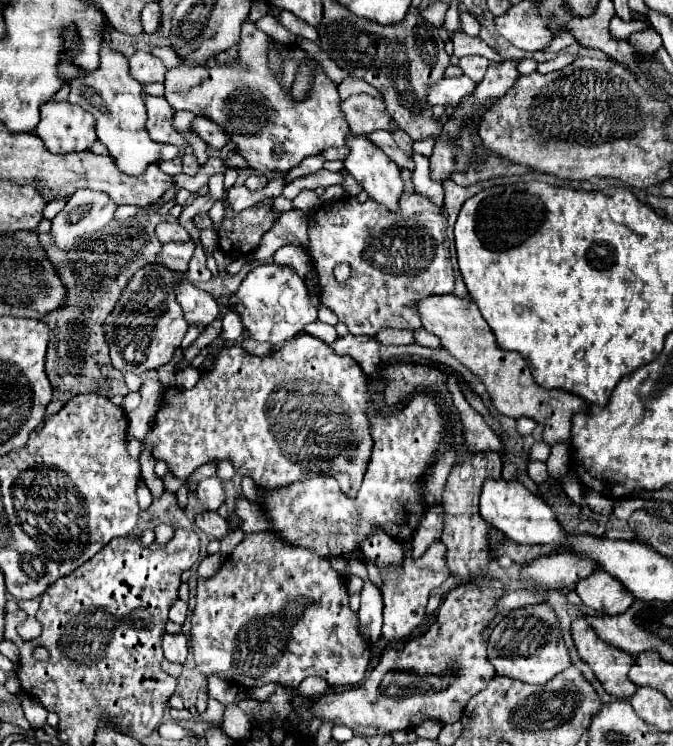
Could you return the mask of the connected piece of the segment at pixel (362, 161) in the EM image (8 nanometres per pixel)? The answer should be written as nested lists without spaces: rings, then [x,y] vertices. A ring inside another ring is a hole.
[[[349,134],[345,144],[349,148],[349,154],[343,160],[345,170],[363,186],[363,190],[369,194],[369,198],[387,206],[389,210],[397,210],[397,202],[399,202],[401,192],[403,192],[403,180],[399,176],[399,166],[365,136]]]

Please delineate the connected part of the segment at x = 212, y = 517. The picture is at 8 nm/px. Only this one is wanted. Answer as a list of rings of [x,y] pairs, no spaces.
[[[217,512],[195,514],[195,524],[201,532],[211,534],[215,538],[223,538],[227,534],[227,520],[223,520]]]

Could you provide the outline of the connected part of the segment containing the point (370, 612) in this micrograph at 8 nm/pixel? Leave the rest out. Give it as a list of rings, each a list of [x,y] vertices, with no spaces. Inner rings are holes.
[[[365,580],[361,590],[361,608],[359,608],[359,630],[363,638],[371,644],[381,638],[381,622],[383,622],[383,598],[379,588]]]

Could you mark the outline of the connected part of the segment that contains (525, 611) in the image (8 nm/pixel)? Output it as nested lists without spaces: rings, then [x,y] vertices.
[[[549,604],[523,606],[507,614],[491,632],[489,660],[497,668],[499,676],[517,678],[527,684],[545,684],[555,674],[571,666],[569,652],[563,644],[561,624]]]

